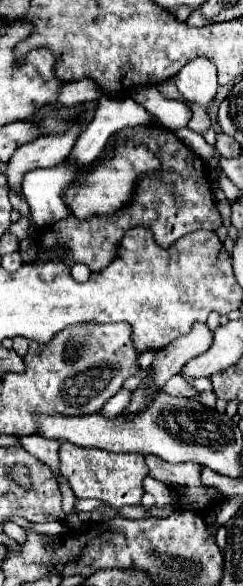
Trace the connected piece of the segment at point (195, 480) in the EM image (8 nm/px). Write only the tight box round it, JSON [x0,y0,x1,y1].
[145,456,215,498]

